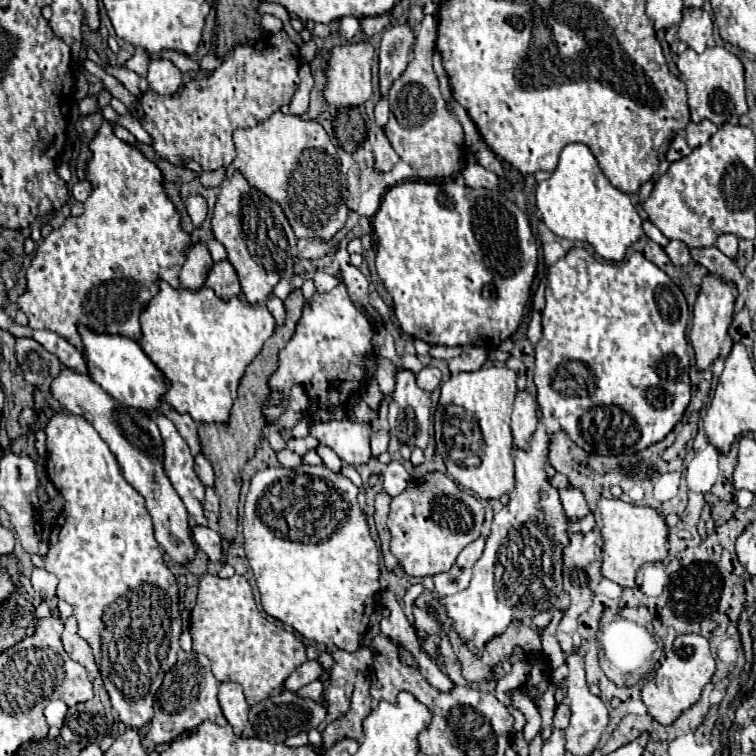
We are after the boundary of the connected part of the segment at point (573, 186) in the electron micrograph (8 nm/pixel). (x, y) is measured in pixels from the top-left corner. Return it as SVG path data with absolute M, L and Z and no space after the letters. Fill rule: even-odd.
M567 144L561 152L559 166L549 180L537 184L535 194L541 218L555 236L589 242L605 260L623 260L627 248L643 236L641 218L631 198L611 186L585 144Z

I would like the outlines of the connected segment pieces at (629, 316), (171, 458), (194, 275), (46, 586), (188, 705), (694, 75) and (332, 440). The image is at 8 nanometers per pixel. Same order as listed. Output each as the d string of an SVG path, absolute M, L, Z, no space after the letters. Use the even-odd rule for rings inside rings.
M571 248L565 258L555 262L549 268L549 282L545 290L545 308L543 308L543 336L535 346L535 386L537 386L537 404L543 416L555 416L559 426L569 434L569 438L587 452L603 456L619 454L637 454L651 444L661 442L681 420L683 412L691 400L691 380L689 380L689 354L687 354L687 320L689 310L681 288L653 262L649 262L641 252L635 252L631 258L619 264L597 262L585 248Z
M163 414L157 416L157 426L165 446L165 472L169 474L179 498L187 506L189 526L193 528L197 524L207 524L207 518L203 516L205 486L193 472L193 456L189 454L189 446L185 446L185 440L179 436L173 422Z
M193 244L187 252L187 260L179 272L179 280L181 280L181 288L187 288L191 292L203 288L209 270L213 268L213 260L211 254L207 250L207 246L203 244Z
M33 568L33 574L31 574L31 582L33 582L33 588L35 592L43 598L43 600L51 600L55 596L55 588L57 588L57 576L47 572L45 568Z
M181 650L177 664L169 670L169 674L165 674L161 690L157 692L155 716L149 726L147 738L151 738L155 744L165 744L165 742L175 740L181 732L193 730L203 720L211 720L217 726L225 726L227 720L217 702L217 688L219 688L219 682L211 672L209 658L205 658L203 654Z
M723 46L707 48L703 54L697 54L695 50L687 48L685 52L679 54L677 68L681 72L679 80L687 84L689 110L691 110L693 122L701 122L707 118L713 124L721 126L721 124L729 122L729 118L733 118L733 116L747 114L743 64L735 54L731 54Z
M349 418L341 422L325 422L313 424L311 436L319 438L321 444L329 446L345 464L359 466L369 462L369 434L371 426L353 424Z

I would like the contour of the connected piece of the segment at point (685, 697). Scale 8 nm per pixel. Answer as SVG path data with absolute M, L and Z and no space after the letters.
M681 634L675 638L673 648L665 654L665 662L655 672L655 678L649 680L641 694L649 714L659 724L673 724L685 710L689 710L701 698L703 686L711 680L715 672L715 658L711 654L707 638L701 634Z

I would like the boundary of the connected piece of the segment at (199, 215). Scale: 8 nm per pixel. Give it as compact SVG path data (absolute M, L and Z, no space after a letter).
M189 194L187 200L185 200L185 206L187 206L187 212L193 220L193 224L201 224L207 216L207 200L203 196L197 196L197 194Z

